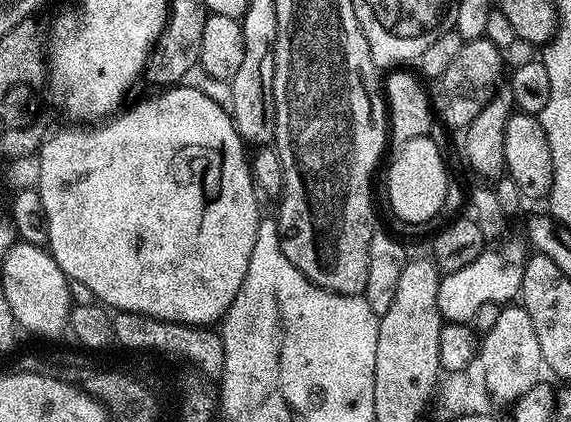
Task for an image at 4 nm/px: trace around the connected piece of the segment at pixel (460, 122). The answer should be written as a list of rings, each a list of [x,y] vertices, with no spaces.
[[[485,37],[463,42],[460,53],[456,53],[452,65],[444,69],[442,78],[437,84],[438,91],[442,94],[439,99],[436,99],[436,111],[441,122],[443,119],[450,127],[464,129],[479,115],[480,109],[488,105],[488,101],[494,96],[499,86],[498,78],[502,75],[502,59],[504,59],[503,52]]]

